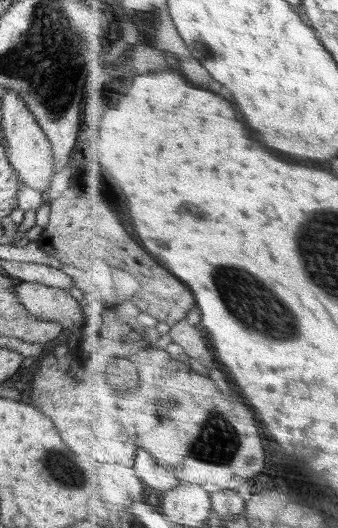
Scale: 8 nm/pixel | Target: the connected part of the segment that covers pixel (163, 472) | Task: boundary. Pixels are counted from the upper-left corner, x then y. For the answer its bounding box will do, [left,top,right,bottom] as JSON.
[135,448,181,494]

